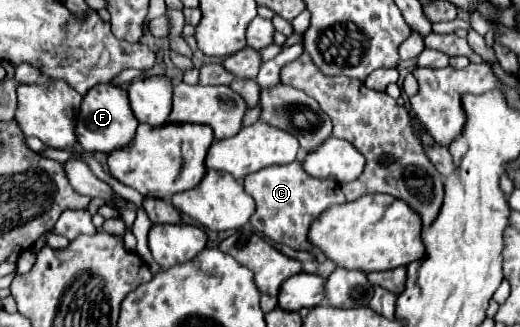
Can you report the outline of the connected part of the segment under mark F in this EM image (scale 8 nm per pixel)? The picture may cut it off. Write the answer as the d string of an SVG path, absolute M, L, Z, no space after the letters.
M94 85L84 95L84 101L80 107L80 115L76 121L76 141L88 153L94 153L94 151L112 153L128 145L128 141L136 133L136 127L138 127L138 121L128 105L126 89L116 85Z

